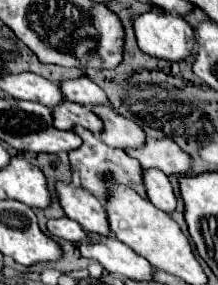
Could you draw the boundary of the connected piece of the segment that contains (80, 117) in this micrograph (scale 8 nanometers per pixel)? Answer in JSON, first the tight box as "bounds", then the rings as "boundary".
{"bounds":[51,100,103,136],"boundary":[[[63,100],[61,104],[53,106],[51,114],[53,114],[53,126],[59,130],[71,130],[73,126],[79,124],[99,136],[99,130],[103,128],[101,120],[87,106],[81,106],[69,100]]]}

